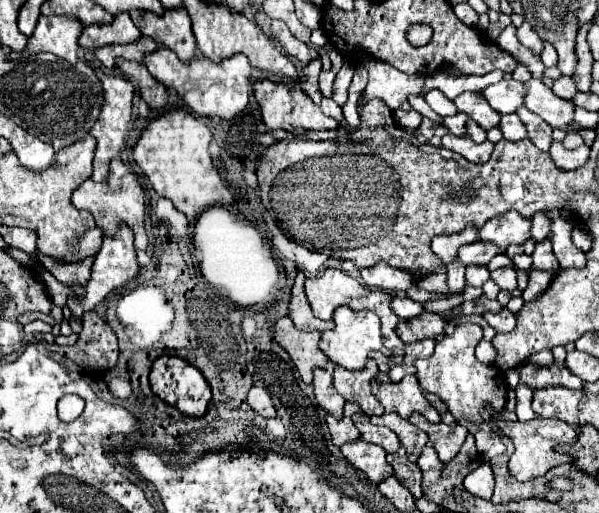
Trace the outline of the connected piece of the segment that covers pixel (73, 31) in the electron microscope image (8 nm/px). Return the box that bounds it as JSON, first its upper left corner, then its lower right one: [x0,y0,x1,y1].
[26,16,82,64]

